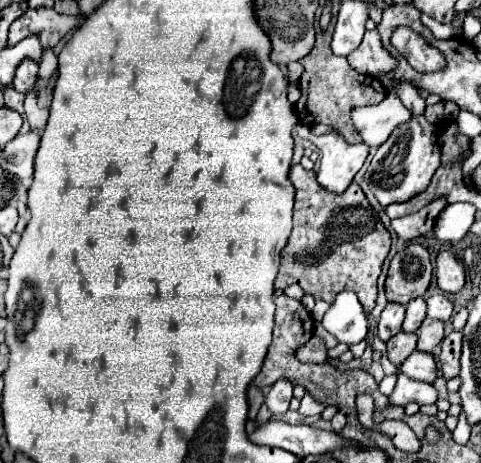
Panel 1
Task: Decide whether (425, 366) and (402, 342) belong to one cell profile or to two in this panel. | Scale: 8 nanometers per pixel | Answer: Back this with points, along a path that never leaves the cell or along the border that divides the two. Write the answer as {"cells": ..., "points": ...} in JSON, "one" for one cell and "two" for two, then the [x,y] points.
{"cells":"two","points":[[399,367],[408,359],[408,356],[410,356],[410,354],[412,354],[412,352],[415,352],[417,349]]}

